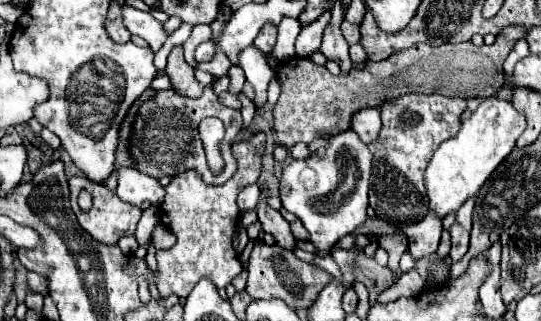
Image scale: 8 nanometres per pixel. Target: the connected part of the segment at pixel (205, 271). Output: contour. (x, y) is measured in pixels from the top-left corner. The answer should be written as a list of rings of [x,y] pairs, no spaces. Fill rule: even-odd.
[[[263,133],[251,137],[249,141],[233,143],[233,155],[239,163],[237,173],[247,173],[247,181],[243,175],[237,175],[225,185],[207,185],[199,179],[199,175],[195,175],[195,171],[185,171],[174,177],[165,187],[160,219],[176,235],[177,242],[171,249],[157,250],[155,254],[159,271],[159,293],[163,299],[167,299],[169,295],[185,299],[201,277],[211,277],[211,281],[217,287],[225,287],[231,283],[233,277],[237,277],[243,271],[237,253],[231,247],[231,235],[237,229],[239,219],[239,207],[235,199],[245,185],[257,181],[261,173],[263,149],[265,149]]]

